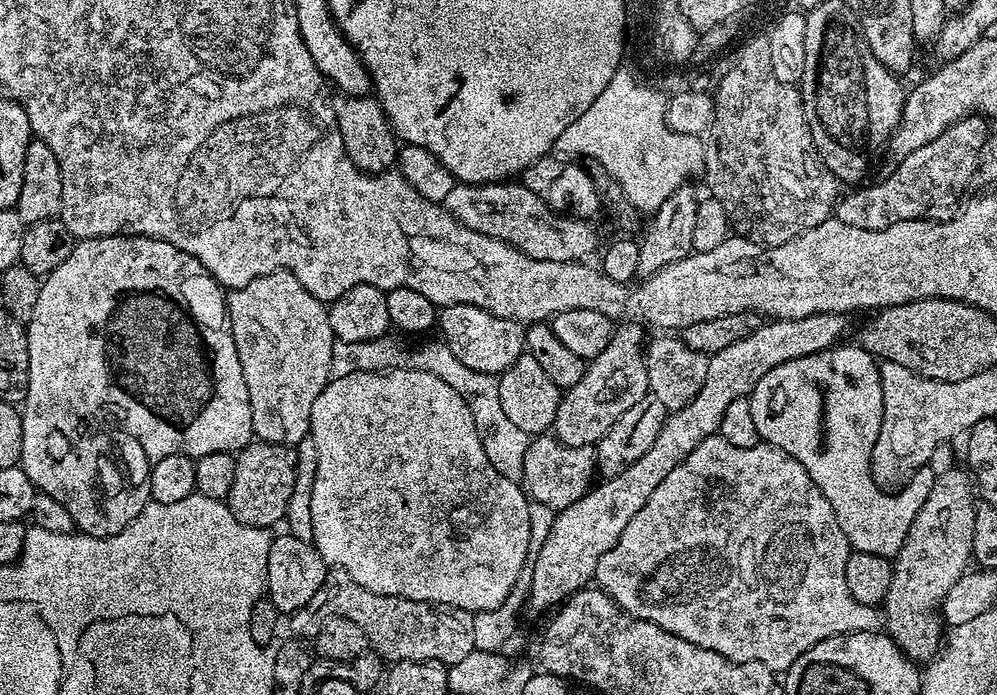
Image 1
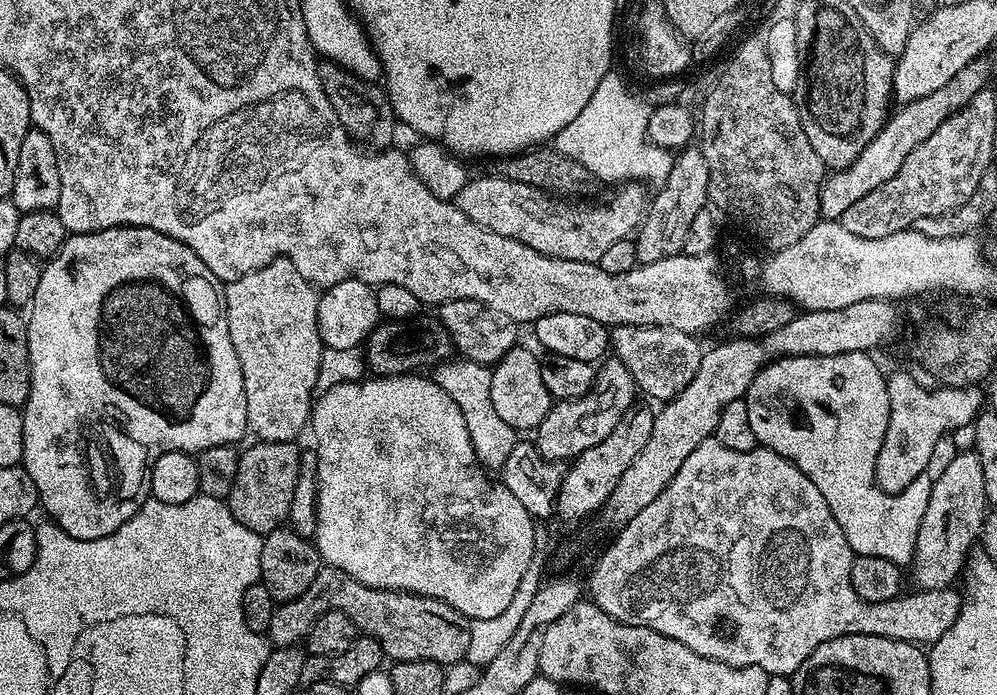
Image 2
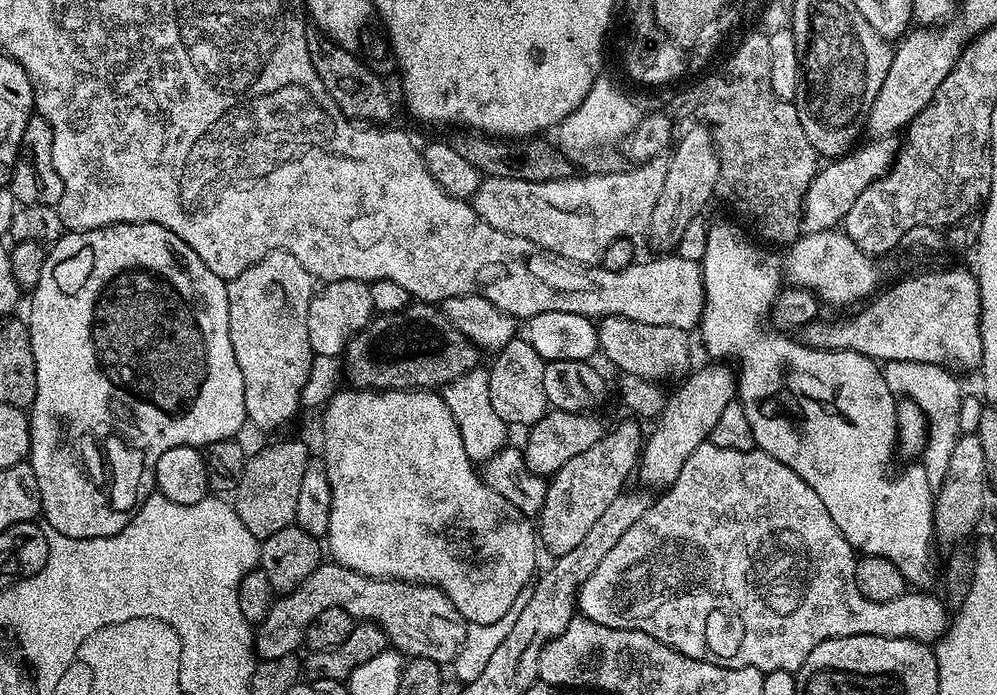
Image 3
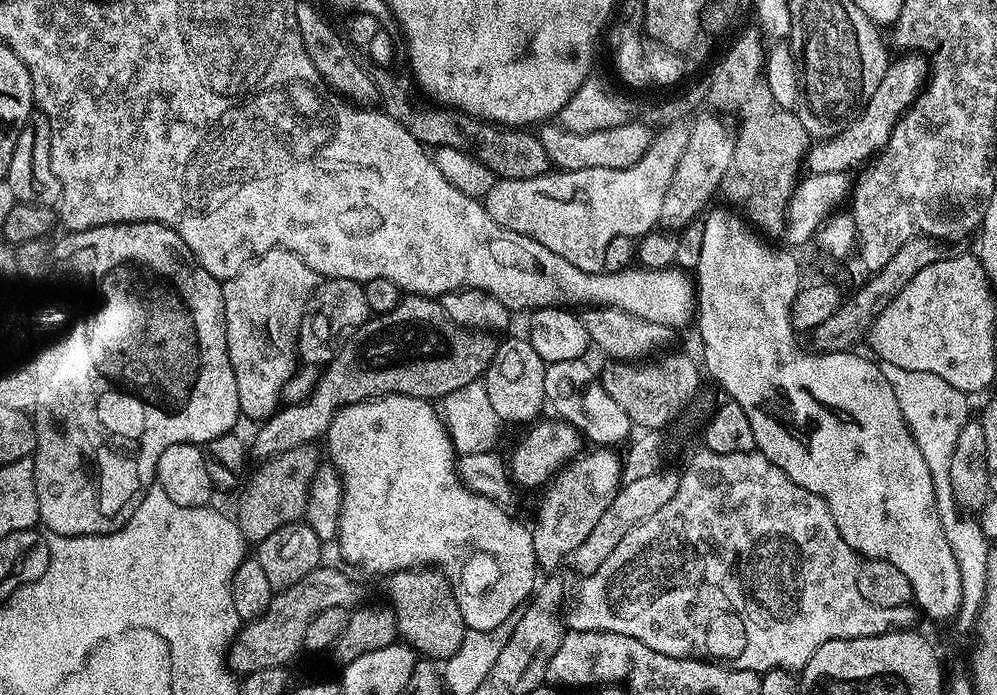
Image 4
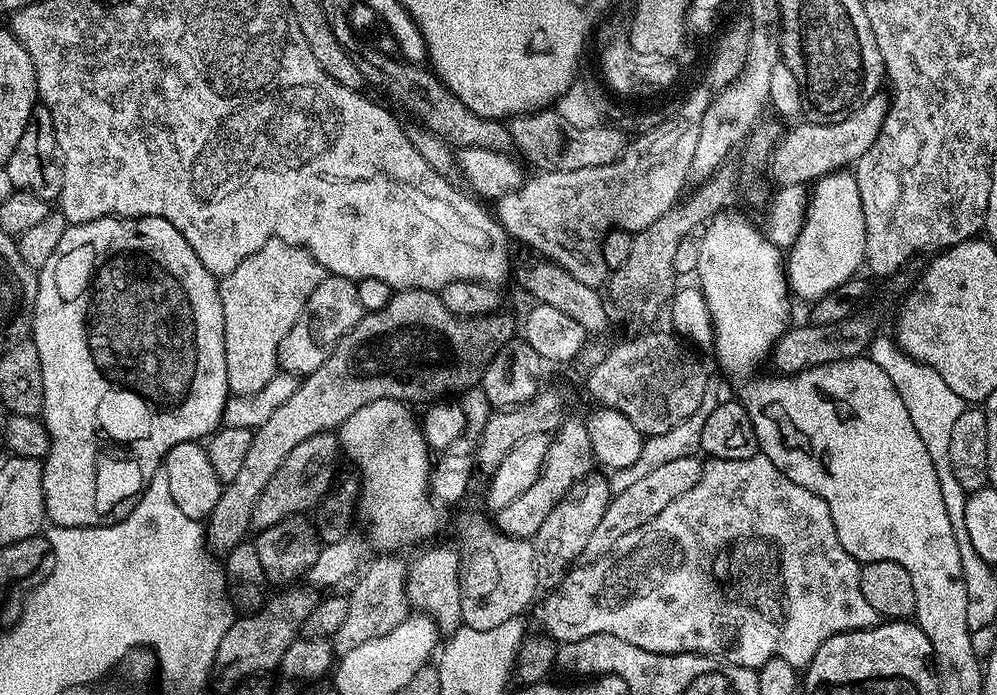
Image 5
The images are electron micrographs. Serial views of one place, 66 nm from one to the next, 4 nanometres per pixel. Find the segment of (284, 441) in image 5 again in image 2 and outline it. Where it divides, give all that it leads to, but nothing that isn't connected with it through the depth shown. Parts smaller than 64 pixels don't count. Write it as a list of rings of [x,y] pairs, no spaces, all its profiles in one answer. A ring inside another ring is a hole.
[[[427,314],[419,318],[413,318],[407,323],[404,322],[381,322],[376,325],[375,331],[366,341],[367,367],[377,376],[407,376],[409,374],[420,374],[425,370],[432,370],[436,365],[447,361],[453,355],[454,345],[452,337],[439,319],[432,320]]]

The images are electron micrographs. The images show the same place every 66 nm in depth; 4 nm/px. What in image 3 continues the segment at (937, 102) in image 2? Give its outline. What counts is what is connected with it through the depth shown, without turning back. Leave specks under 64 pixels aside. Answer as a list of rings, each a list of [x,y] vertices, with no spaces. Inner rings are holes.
[[[895,135],[869,139],[867,141],[869,144],[861,143],[855,150],[825,163],[828,165],[825,168],[823,165],[817,171],[804,195],[802,228],[805,233],[825,232],[828,228],[843,225],[846,214],[850,214],[850,206],[854,206],[858,199],[858,194],[862,194],[862,190],[866,190],[878,178],[888,173],[898,151],[896,139]]]

